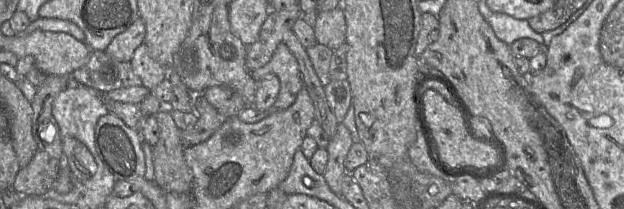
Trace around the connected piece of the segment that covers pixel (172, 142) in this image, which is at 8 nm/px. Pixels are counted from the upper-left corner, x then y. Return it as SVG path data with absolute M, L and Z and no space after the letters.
M159 112L156 119L160 136L153 147L154 180L165 192L190 193L192 171L185 162L181 132L170 113Z

